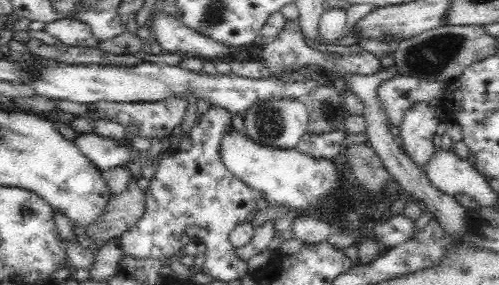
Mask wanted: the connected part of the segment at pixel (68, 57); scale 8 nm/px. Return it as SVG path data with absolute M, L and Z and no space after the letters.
M26 40L25 45L31 55L39 56L41 59L55 60L66 64L99 64L100 66L137 66L143 63L142 59L133 55L117 55L102 52L94 47L79 46L48 46L41 40Z

